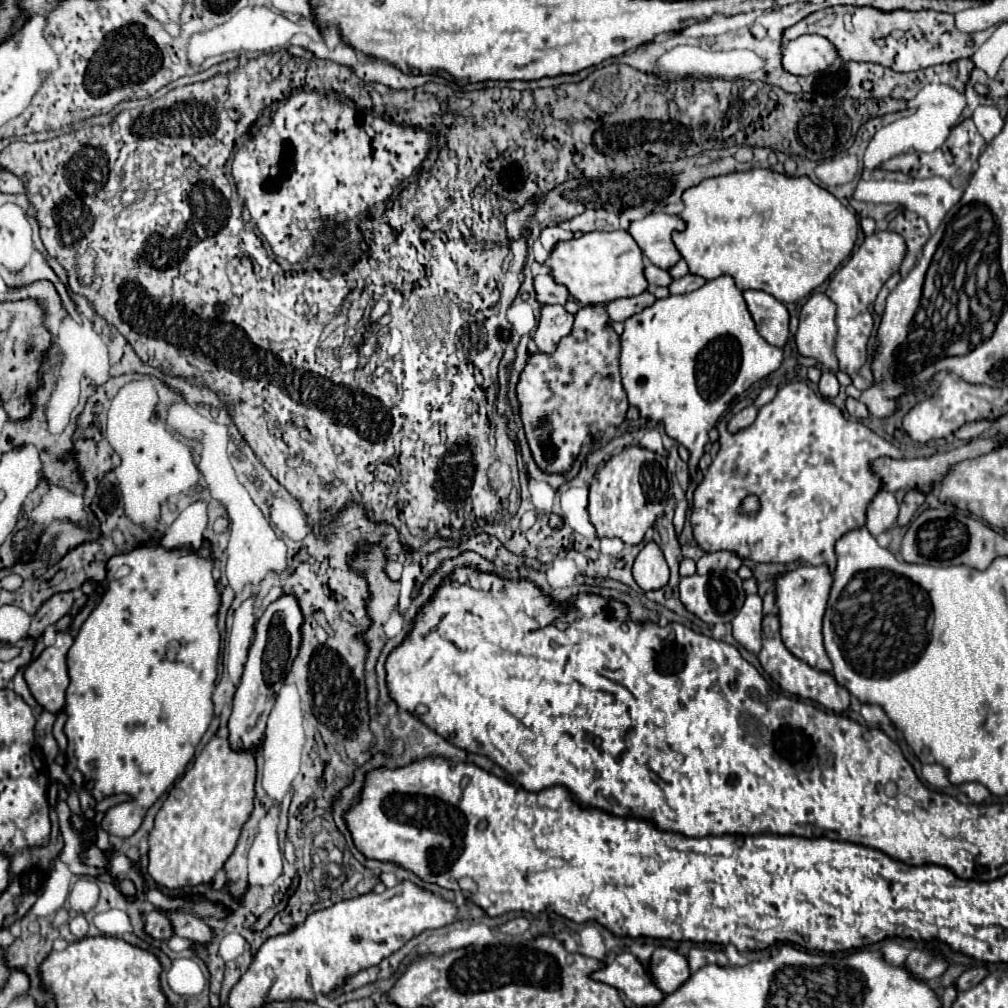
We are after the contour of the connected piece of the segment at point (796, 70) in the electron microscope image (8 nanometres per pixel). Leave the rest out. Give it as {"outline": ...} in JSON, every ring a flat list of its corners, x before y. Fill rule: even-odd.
{"outline":[[801,35,799,39,789,41,781,53,783,69,801,77,825,71,835,59,839,59,835,47,821,35]]}

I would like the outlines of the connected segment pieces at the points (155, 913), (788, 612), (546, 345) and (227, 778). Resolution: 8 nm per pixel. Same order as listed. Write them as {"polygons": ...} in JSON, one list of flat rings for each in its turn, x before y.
{"polygons":[[[149,909,145,913,145,931,155,939,167,939,173,935,169,915,161,909]],[[799,565,793,571,787,571,775,579,775,605,779,609,777,615,781,621,783,643,797,659,821,671,831,671,831,661,823,649,823,635,821,635,821,623,831,583,833,575,825,565,819,567]],[[543,305,537,329,533,331,533,341,537,349,543,353,555,351,559,337,565,337,571,333,573,319,575,317,569,315,563,305]],[[213,737,185,775,173,785,149,833,149,875,167,889,209,883,233,853,255,799,257,765,251,749,233,751,227,739]]]}

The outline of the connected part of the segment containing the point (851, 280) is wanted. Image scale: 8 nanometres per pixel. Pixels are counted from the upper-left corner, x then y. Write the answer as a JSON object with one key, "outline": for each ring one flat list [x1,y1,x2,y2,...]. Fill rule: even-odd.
{"outline":[[877,231,871,237,863,241,859,251,855,251,849,259,847,265,841,267,841,271,829,281,827,295,835,301,837,305,835,322,838,335,835,344,835,355,839,361,839,369,847,373,853,379,853,385,857,389,867,389,869,383,865,383,859,375,857,369,865,363,867,359,867,339,871,335,871,305,883,287,883,283,899,271,899,265,905,255,905,243,901,235,895,235,891,231]]}

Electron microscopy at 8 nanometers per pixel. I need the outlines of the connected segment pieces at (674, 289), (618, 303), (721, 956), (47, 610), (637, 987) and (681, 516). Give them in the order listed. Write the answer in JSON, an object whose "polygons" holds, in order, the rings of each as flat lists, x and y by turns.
{"polygons":[[[685,275,685,277,681,277,681,279,673,279,673,281,671,281,669,293,671,293,671,295,691,293,691,291,699,289,703,283,705,283,703,277,697,277,697,275]],[[645,291,643,295,635,295,631,299,615,299,615,301,607,303,605,309,607,309,607,315,611,321,625,321,627,317,649,307,653,301,655,301,655,297,649,291]],[[693,947,689,953,687,953,687,961,689,961,689,969,691,973,699,971,701,967,709,965,709,963,717,963,721,967,727,967,729,961,727,961,727,955,723,951,713,951,713,949,707,949,707,947]],[[61,591,59,595,47,599,33,615,29,635,39,637,49,625,53,625,59,617,63,617,71,609,71,605,73,605,73,591]],[[631,953,617,955,613,963,595,971,593,979,617,987,635,1007,653,1007,655,1003,661,1003,665,999,663,991,653,985,643,965]],[[686,499,677,503,677,509,675,509,675,517,673,517,673,527,675,527,675,535,677,535,677,539,679,539,681,531,683,531,683,525,685,525,687,510,688,503]]]}

